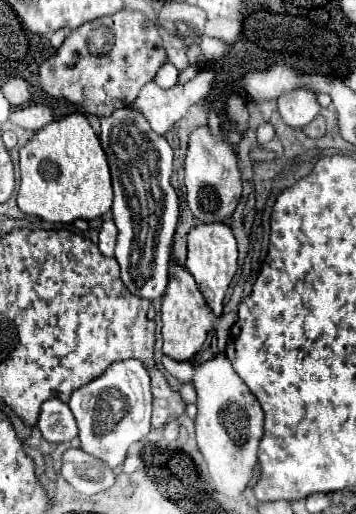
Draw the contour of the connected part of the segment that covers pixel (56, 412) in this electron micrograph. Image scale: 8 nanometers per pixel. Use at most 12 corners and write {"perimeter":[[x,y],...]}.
{"perimeter":[[57,398],[43,402],[39,428],[55,444],[71,442],[77,424]]}

